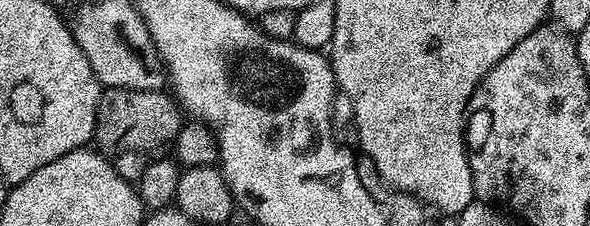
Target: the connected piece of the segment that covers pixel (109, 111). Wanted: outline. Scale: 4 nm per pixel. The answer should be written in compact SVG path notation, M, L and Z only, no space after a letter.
M109 88L100 91L99 94L93 144L98 151L111 158L125 150L151 154L154 148L159 148L162 144L170 145L177 133L182 130L184 123L184 113L174 95L166 91L146 92L128 88Z

